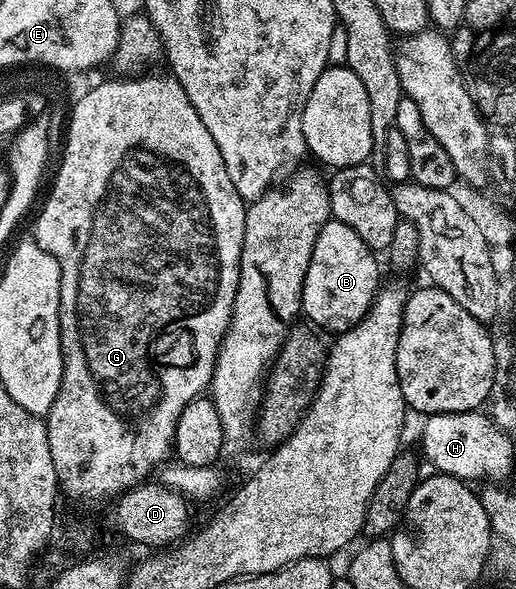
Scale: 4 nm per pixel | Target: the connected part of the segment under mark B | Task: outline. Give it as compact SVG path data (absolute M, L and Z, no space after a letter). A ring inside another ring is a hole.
M327 223L318 233L318 241L314 241L314 253L310 253L310 269L306 269L306 285L300 298L303 314L308 314L307 322L317 328L325 327L331 333L348 331L358 325L382 287L376 259L366 241L350 225Z

